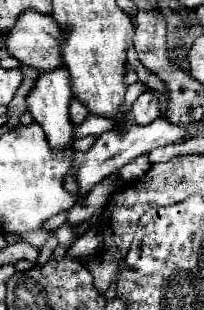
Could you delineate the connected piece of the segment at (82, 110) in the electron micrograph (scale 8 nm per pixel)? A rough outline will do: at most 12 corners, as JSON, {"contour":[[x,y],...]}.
{"contour":[[72,99],[70,117],[74,125],[80,125],[88,117],[88,109]]}

